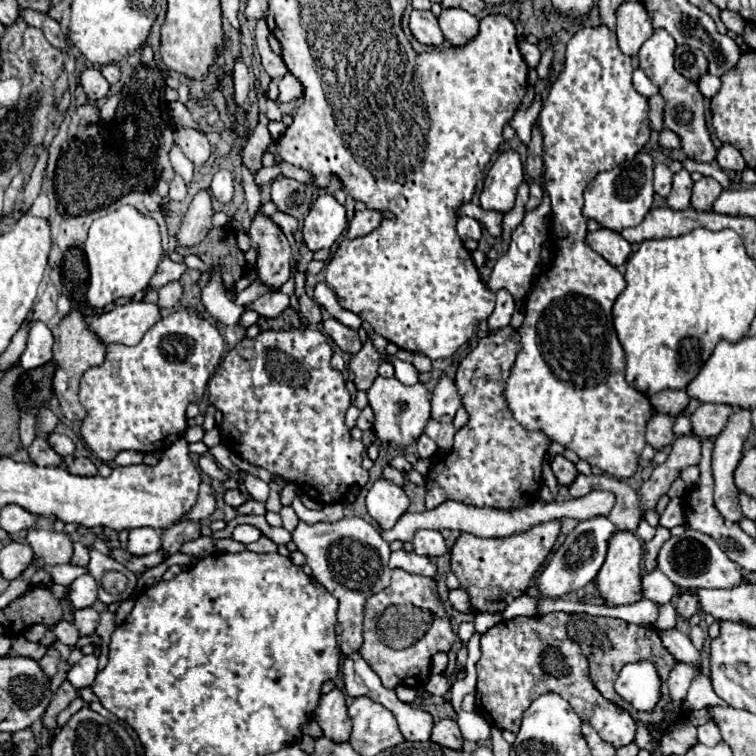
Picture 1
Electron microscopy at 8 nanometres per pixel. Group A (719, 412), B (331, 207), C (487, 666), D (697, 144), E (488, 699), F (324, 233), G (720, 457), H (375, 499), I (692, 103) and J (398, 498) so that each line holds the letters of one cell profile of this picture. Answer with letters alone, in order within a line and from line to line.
A
B F
C E
D I
G
H J

